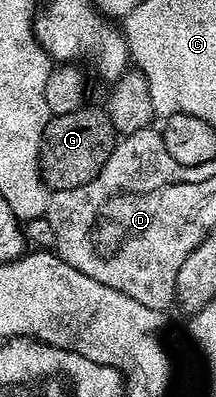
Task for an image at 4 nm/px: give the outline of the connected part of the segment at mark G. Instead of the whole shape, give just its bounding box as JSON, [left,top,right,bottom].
[38,108,120,191]

